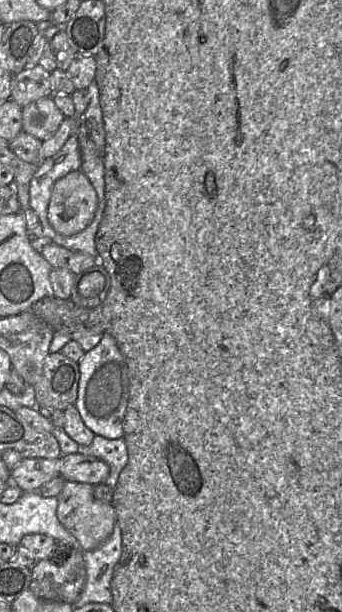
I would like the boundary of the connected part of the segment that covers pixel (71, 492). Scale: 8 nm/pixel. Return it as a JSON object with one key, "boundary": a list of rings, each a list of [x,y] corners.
{"boundary":[[[65,480],[57,496],[57,518],[60,523],[77,539],[81,550],[94,550],[112,534],[116,524],[116,513],[111,503],[97,500],[93,495],[93,485]]]}

